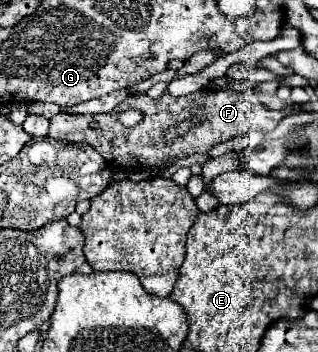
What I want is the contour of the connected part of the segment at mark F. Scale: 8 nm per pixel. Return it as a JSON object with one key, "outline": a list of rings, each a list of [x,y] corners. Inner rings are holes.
{"outline":[[[200,89],[188,97],[172,97],[170,93],[162,95],[160,99],[152,99],[148,95],[128,95],[118,107],[114,107],[108,113],[102,113],[98,119],[98,127],[90,129],[92,116],[90,115],[56,115],[50,119],[50,137],[66,141],[66,143],[76,143],[76,141],[86,141],[90,143],[98,153],[106,157],[110,167],[122,167],[128,171],[138,171],[148,165],[164,165],[166,161],[182,159],[194,153],[208,153],[214,145],[240,137],[252,129],[256,131],[272,131],[280,119],[280,111],[270,111],[264,107],[254,93],[240,93],[232,89]],[[124,109],[142,109],[144,119],[136,127],[124,127],[118,121],[120,111]],[[186,119],[200,119],[200,125],[190,127],[188,133],[170,139],[170,143],[164,139],[166,131],[174,127],[180,121]]]}

